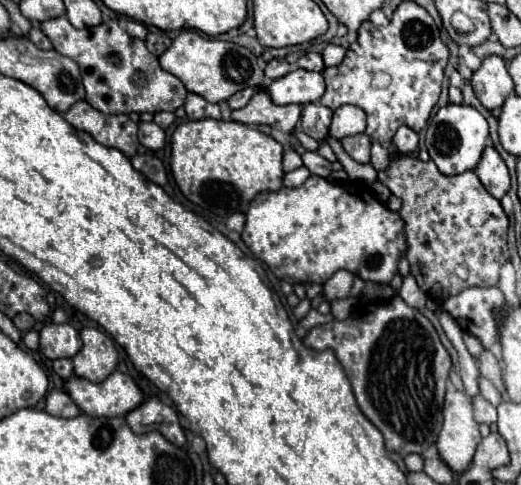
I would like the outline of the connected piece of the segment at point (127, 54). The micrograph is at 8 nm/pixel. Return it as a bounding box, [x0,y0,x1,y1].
[40,16,188,114]

